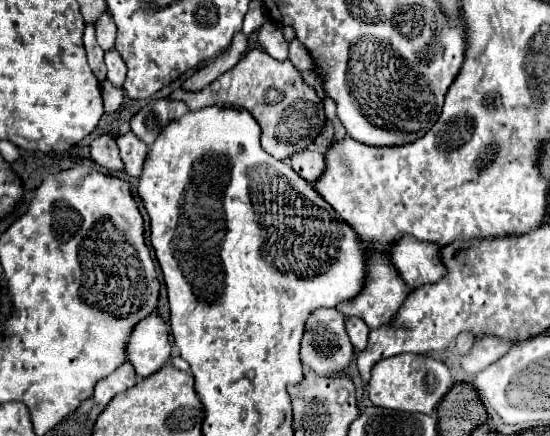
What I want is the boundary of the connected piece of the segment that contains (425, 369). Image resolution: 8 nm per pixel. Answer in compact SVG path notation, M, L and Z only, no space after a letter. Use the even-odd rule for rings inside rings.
M397 354L393 358L379 360L371 370L369 380L369 398L375 406L403 410L403 412L423 412L433 414L439 400L453 388L449 368L423 354Z

